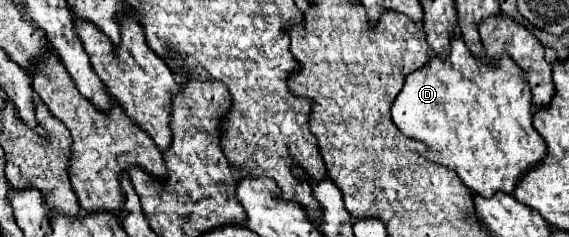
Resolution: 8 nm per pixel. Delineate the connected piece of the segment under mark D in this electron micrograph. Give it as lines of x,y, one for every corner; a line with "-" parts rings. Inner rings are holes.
455,37
451,41
449,61
441,57
431,57
425,69
409,75
401,93
397,95
393,107
393,123
405,137
413,137
427,145
423,153
427,161
453,169
463,185
467,185
475,195
493,197
495,193
513,193
521,175
545,159
547,143
533,127
533,107
531,107
531,89
513,59
509,55
501,57
497,65
487,65
479,59
473,59
463,39

